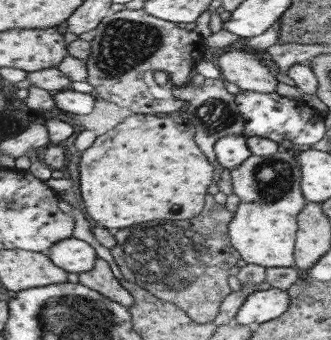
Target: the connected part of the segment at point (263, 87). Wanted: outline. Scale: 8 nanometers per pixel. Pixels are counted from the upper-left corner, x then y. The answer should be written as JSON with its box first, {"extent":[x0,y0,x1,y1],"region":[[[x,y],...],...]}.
{"extent":[218,43,279,94],"region":[[[238,43],[221,54],[218,62],[223,78],[240,89],[263,94],[277,92],[279,82],[274,71],[261,64],[256,51]]]}

